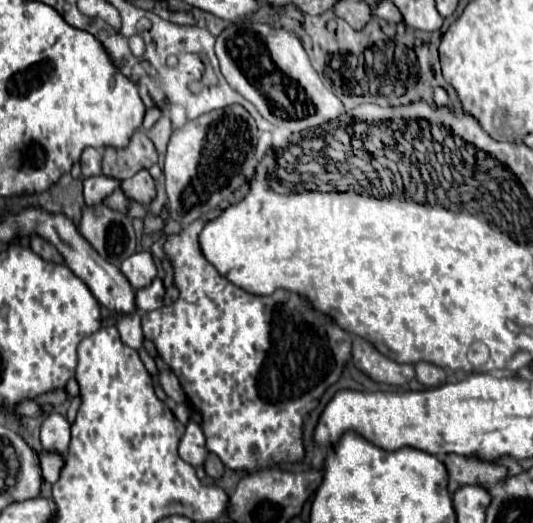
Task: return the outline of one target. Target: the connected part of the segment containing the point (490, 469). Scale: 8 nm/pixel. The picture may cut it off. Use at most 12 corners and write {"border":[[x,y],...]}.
{"border":[[447,455],[449,491],[465,485],[491,489],[507,469],[463,455]]}

